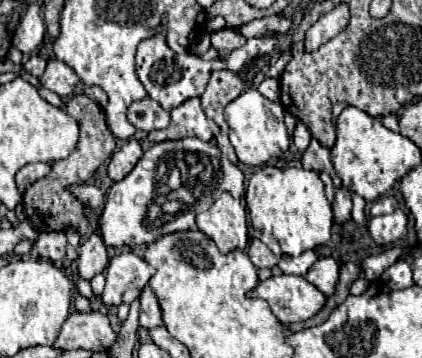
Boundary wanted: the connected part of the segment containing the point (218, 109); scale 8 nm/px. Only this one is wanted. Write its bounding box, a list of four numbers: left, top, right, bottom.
[200,63,254,165]

